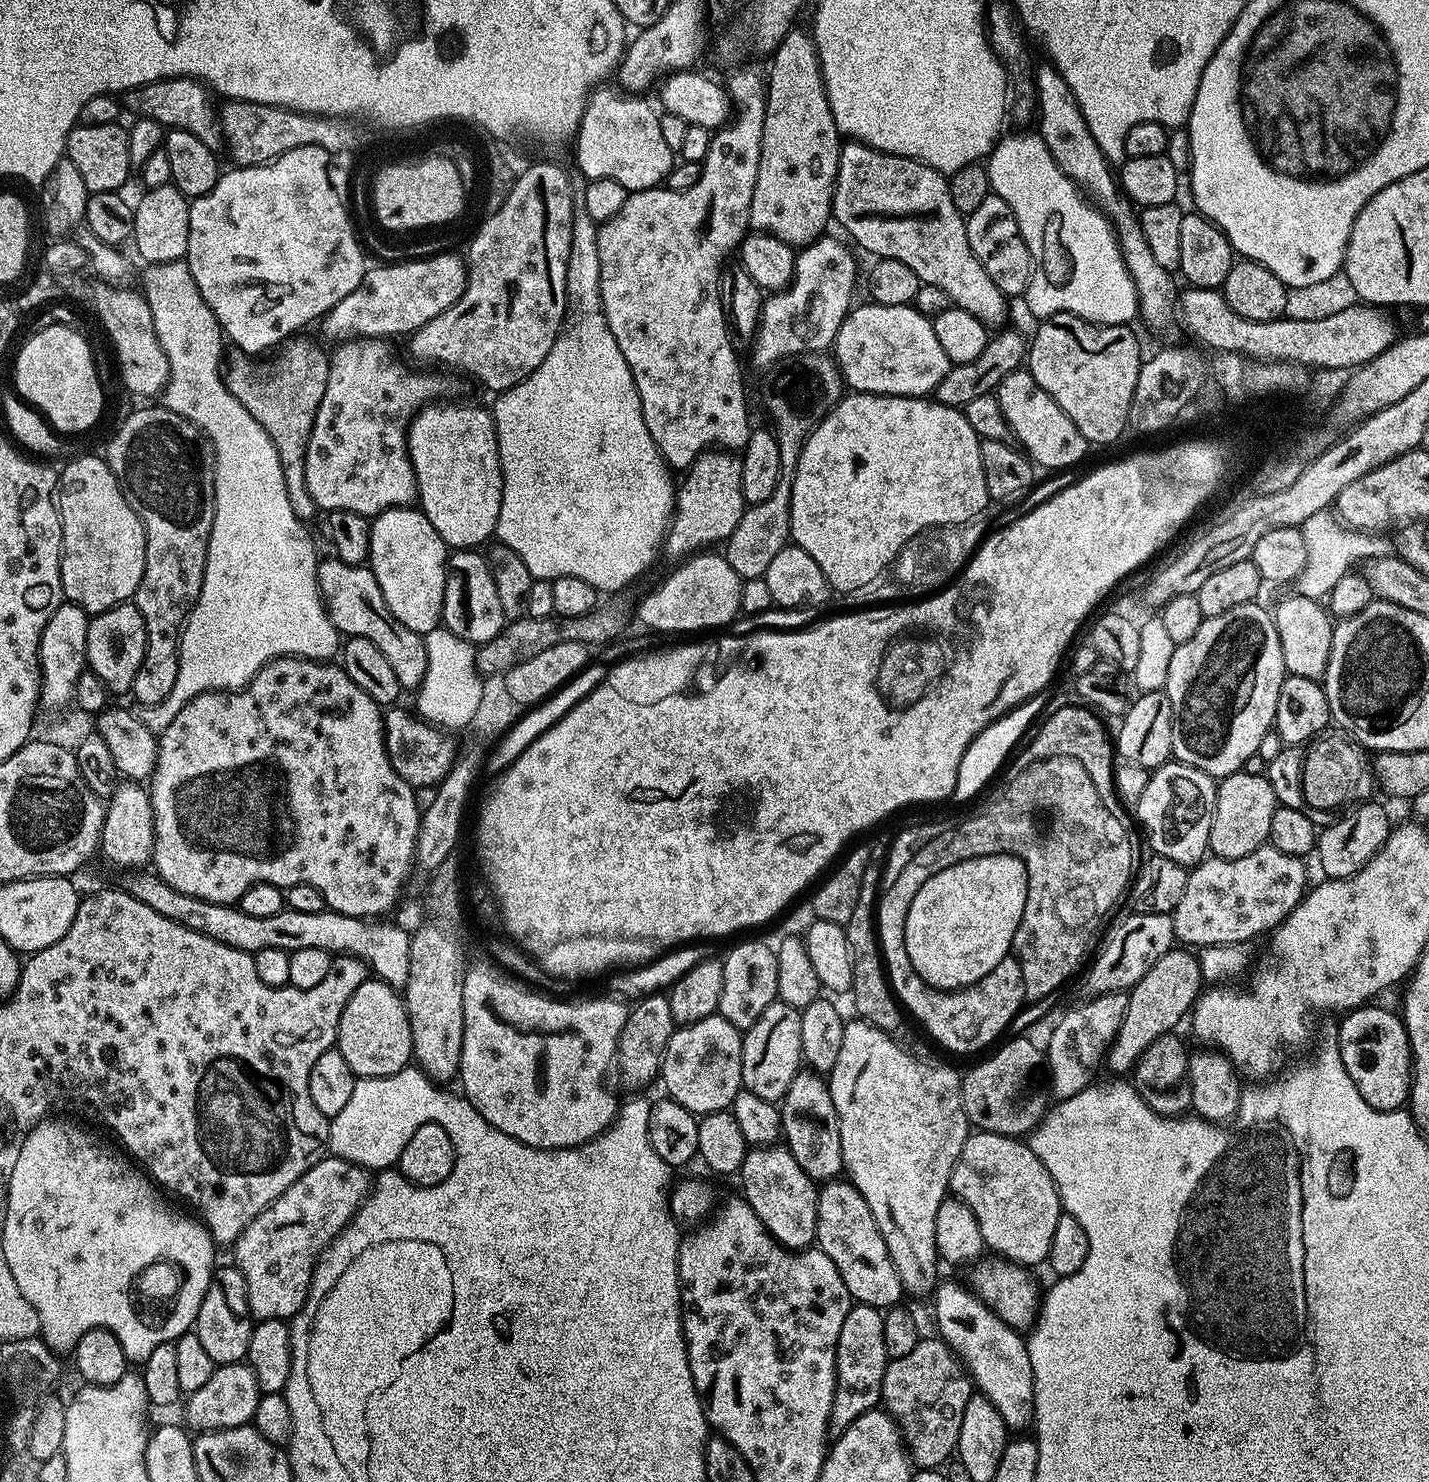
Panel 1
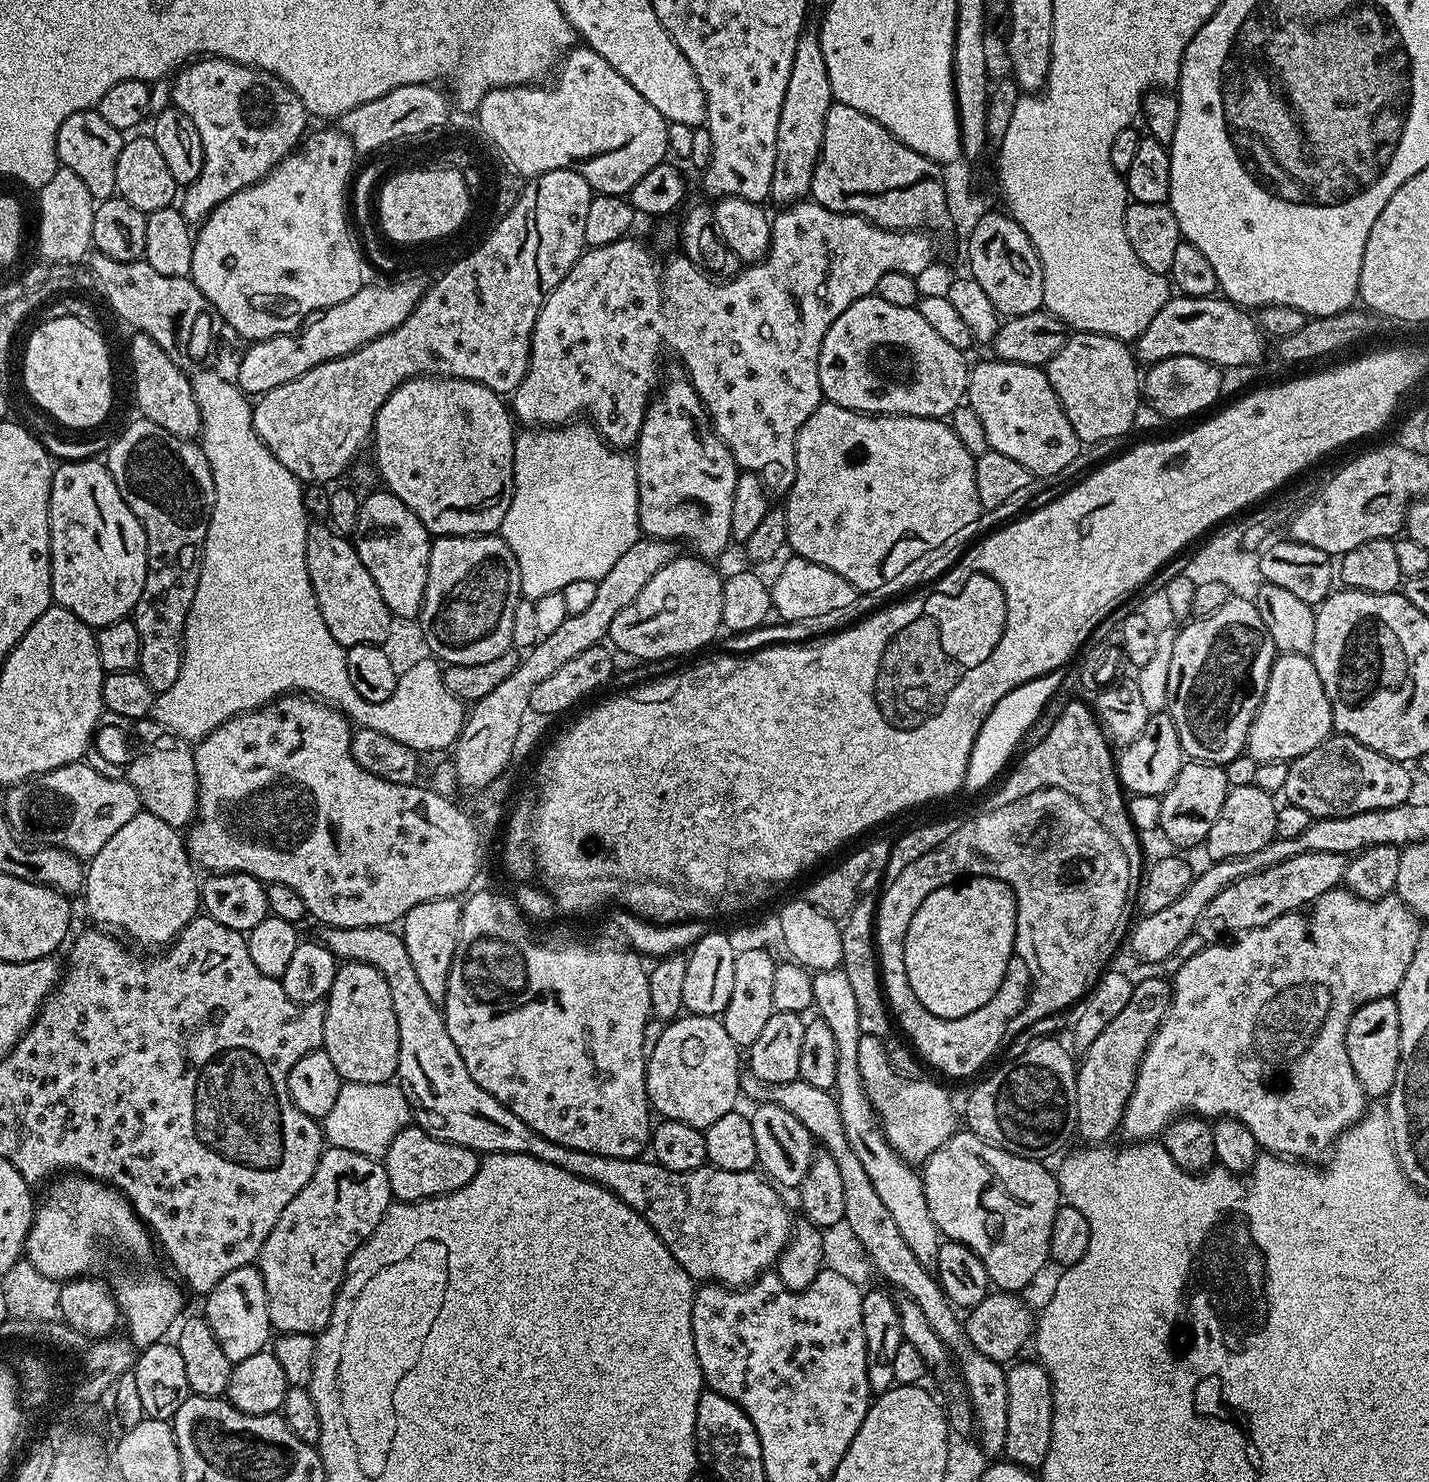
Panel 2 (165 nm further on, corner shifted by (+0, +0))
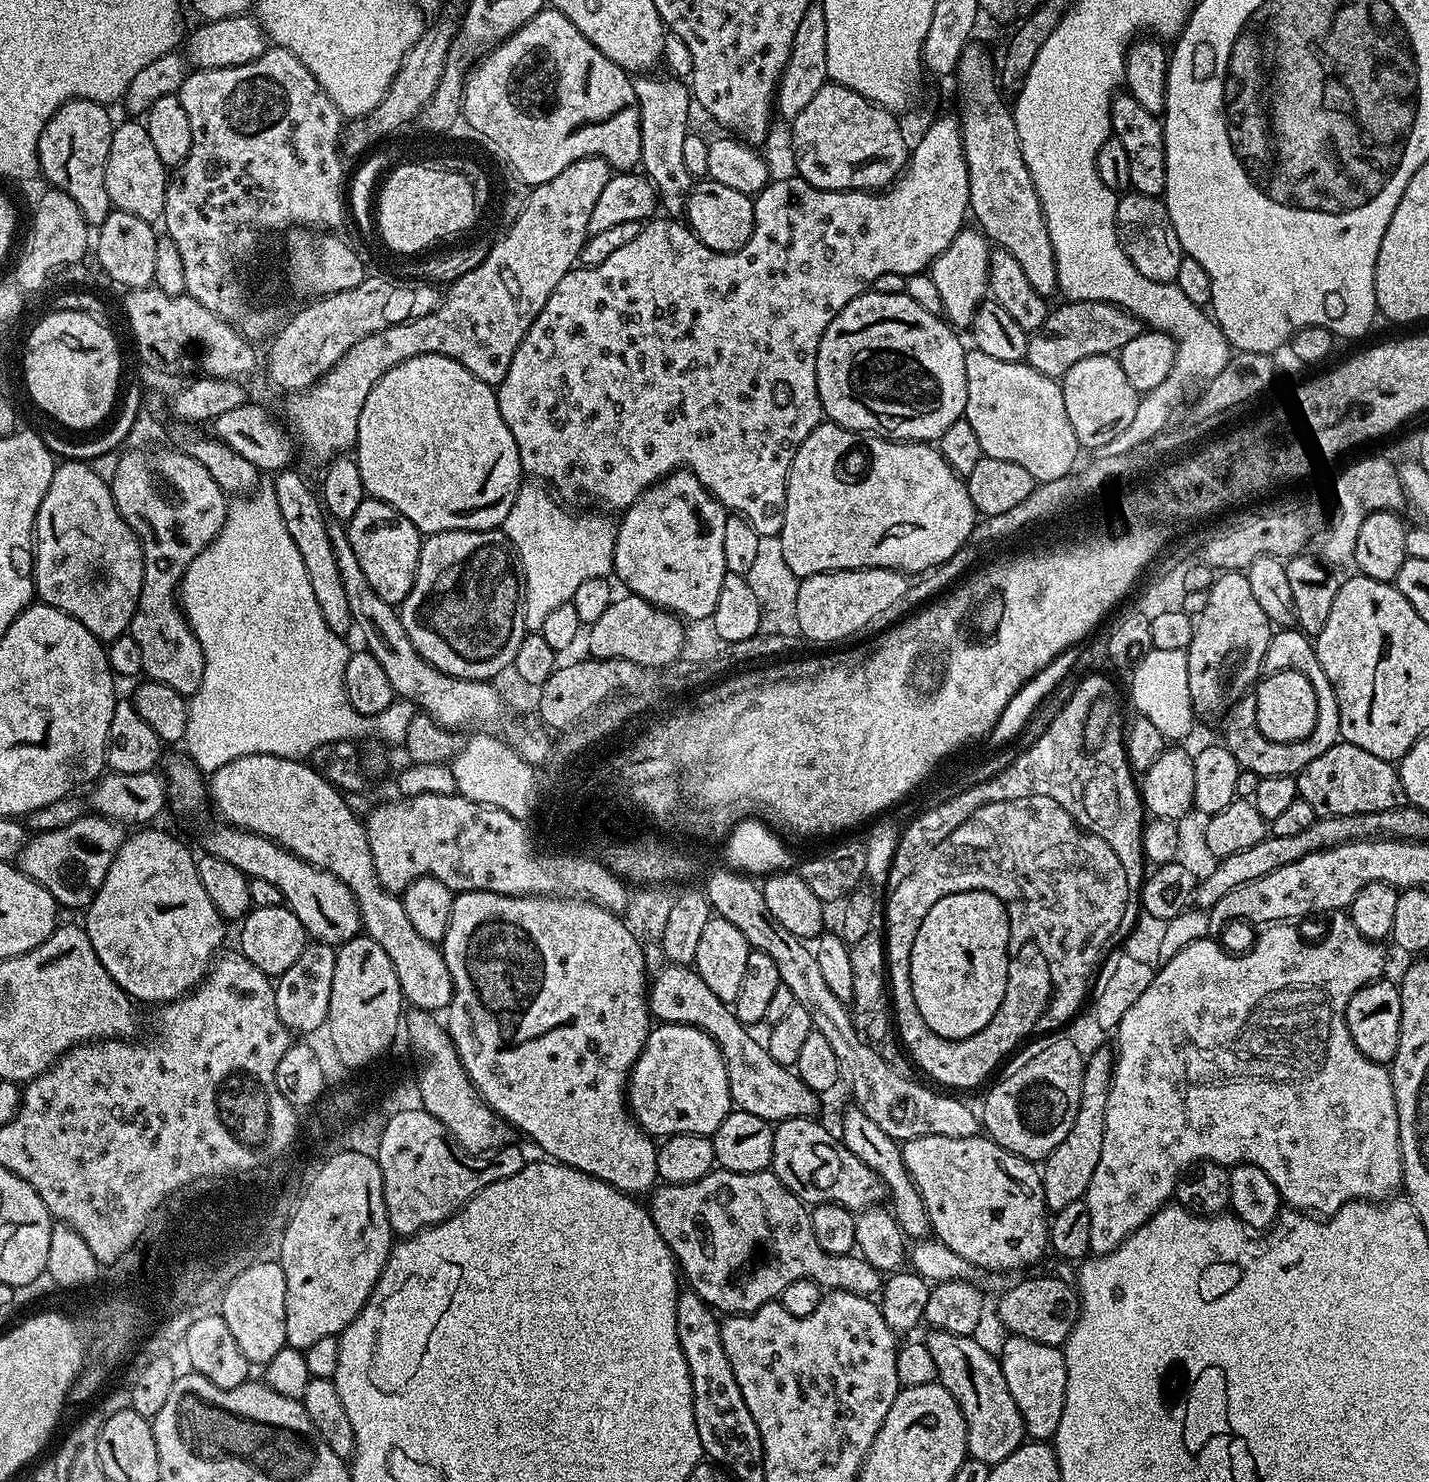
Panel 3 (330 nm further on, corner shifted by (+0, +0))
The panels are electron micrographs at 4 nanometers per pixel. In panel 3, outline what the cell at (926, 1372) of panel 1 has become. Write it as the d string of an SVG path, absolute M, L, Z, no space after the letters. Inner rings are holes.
M1032 1276L1029 1280L1020 1280L999 1293L996 1304L996 1312L1000 1320L1009 1329L1013 1336L1025 1336L1034 1342L1042 1342L1046 1346L1060 1348L1068 1336L1072 1333L1072 1327L1076 1325L1076 1319L1080 1316L1080 1298L1075 1287L1072 1288L1064 1280L1056 1276Z

